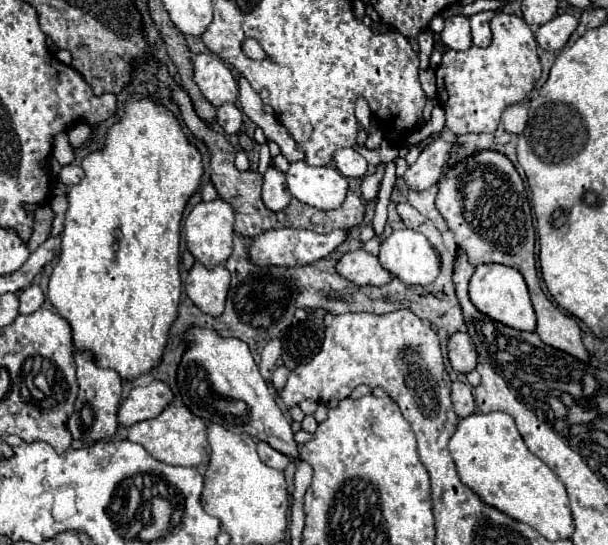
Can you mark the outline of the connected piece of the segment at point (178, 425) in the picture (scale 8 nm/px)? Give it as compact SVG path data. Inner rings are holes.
M169 405L159 417L141 421L129 427L129 441L143 445L143 449L153 455L157 461L169 465L183 465L183 467L199 467L209 463L211 449L205 437L205 423L201 417L193 415L185 405Z

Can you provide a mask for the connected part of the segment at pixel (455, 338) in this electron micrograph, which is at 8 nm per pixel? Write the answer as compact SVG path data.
M459 331L459 333L451 335L447 351L449 351L451 367L455 371L469 373L469 371L475 369L475 365L477 365L477 351L473 347L473 341L471 341L469 333L461 333Z

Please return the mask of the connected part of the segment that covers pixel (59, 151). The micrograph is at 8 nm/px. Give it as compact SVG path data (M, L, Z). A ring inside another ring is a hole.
M59 133L59 137L55 139L55 145L53 145L53 157L57 159L57 163L59 163L61 167L73 163L75 153L73 153L73 149L71 149L71 145L69 145L65 133Z

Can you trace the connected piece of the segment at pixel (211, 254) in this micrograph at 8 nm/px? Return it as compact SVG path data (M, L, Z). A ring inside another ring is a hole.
M223 199L201 201L191 209L183 229L185 229L187 249L193 253L193 257L199 263L203 263L207 267L213 267L213 265L219 265L219 263L227 261L227 257L233 251L233 221L235 221L233 207Z

